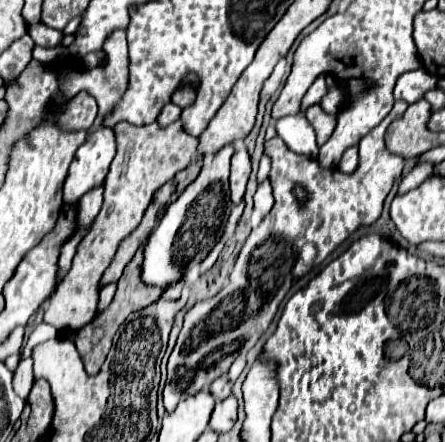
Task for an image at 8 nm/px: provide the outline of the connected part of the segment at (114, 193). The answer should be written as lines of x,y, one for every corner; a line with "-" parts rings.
120,121
114,125
114,135
118,151
104,181
104,205
92,221
86,237
78,243
72,269
68,271
44,311
43,321
54,325
56,329
70,327
72,331
77,331
94,319
98,303
98,281
110,265
120,241
140,225
142,215
152,201
152,195
164,183
172,181
178,171
190,165
198,145
198,139
182,129
182,121
174,121
168,127
160,127
156,121
142,127

